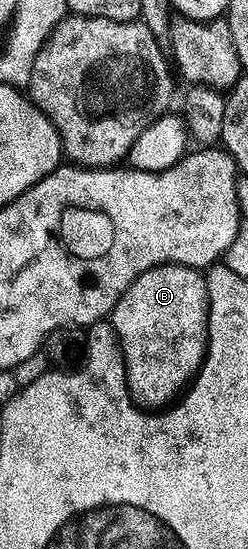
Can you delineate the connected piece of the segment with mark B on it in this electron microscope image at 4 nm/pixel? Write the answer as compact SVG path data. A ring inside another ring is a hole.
M157 265L143 272L123 292L110 314L109 323L124 357L130 397L142 408L157 410L166 407L196 375L205 358L209 337L208 279L198 267Z

